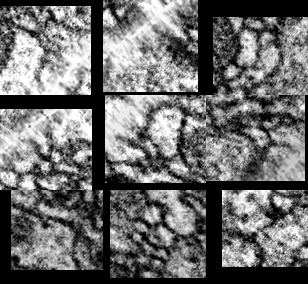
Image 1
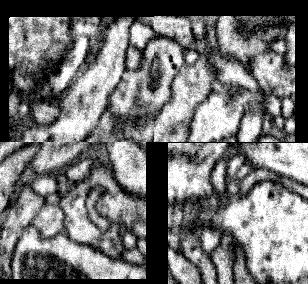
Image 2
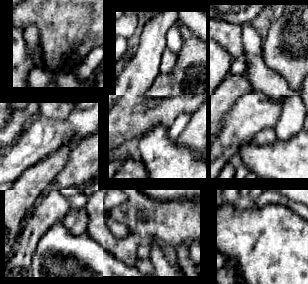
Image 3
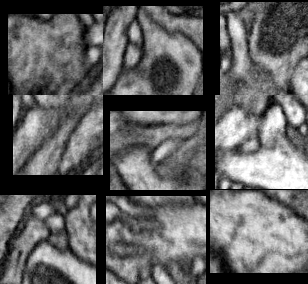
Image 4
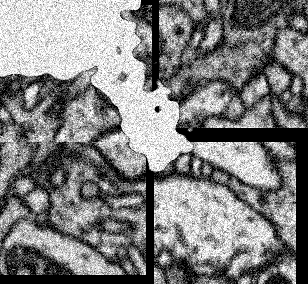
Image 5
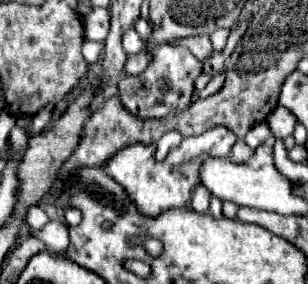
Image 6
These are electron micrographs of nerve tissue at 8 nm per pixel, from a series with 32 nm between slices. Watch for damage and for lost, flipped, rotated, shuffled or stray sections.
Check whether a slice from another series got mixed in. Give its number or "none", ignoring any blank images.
1

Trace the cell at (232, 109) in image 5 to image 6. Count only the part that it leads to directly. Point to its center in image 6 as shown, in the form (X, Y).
(241, 152)

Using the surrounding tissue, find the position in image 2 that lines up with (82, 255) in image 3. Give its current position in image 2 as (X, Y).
(60, 254)

